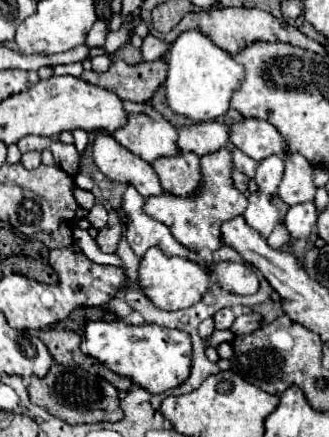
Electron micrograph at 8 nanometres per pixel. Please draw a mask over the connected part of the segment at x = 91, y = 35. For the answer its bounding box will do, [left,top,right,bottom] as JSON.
[86,20,108,48]

